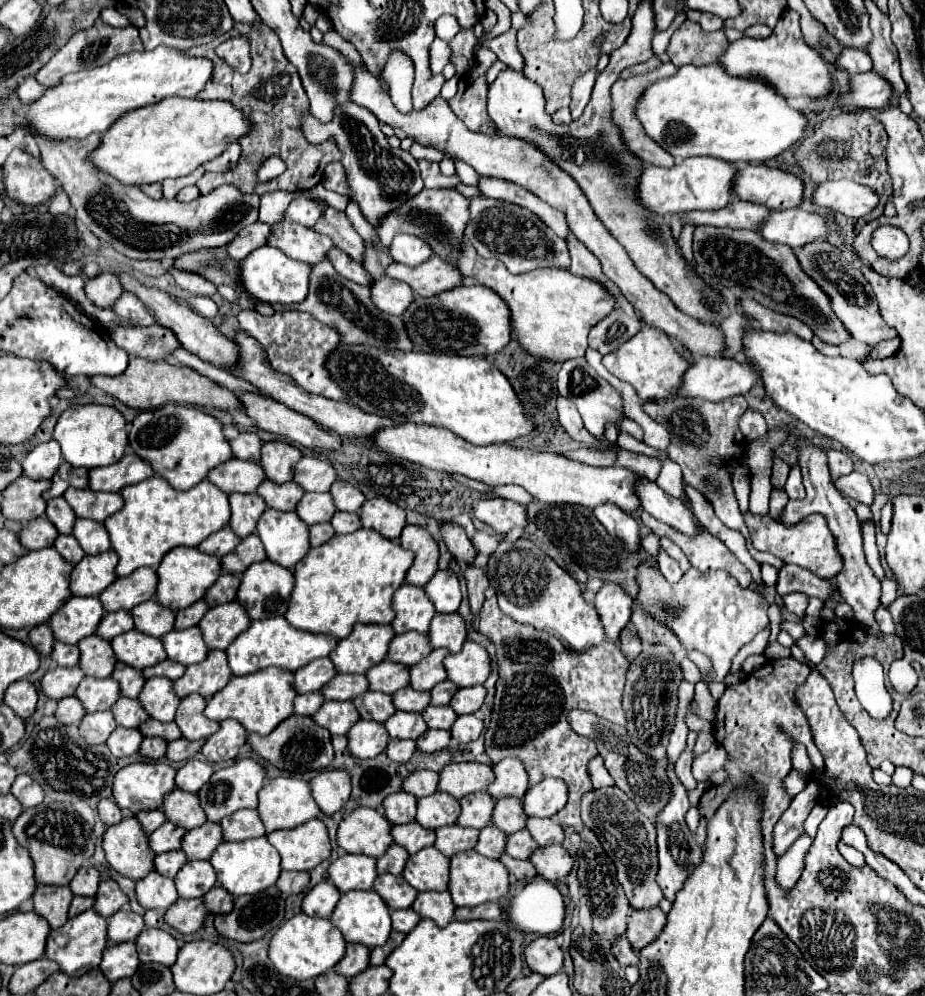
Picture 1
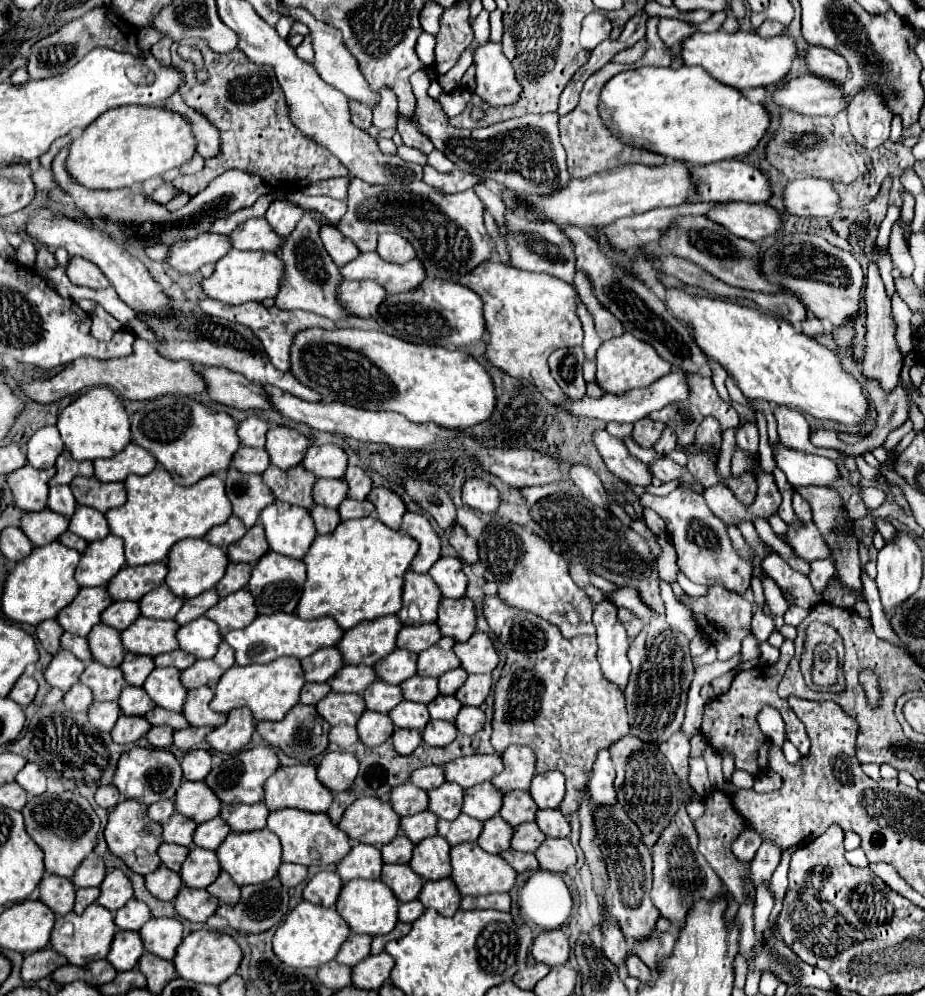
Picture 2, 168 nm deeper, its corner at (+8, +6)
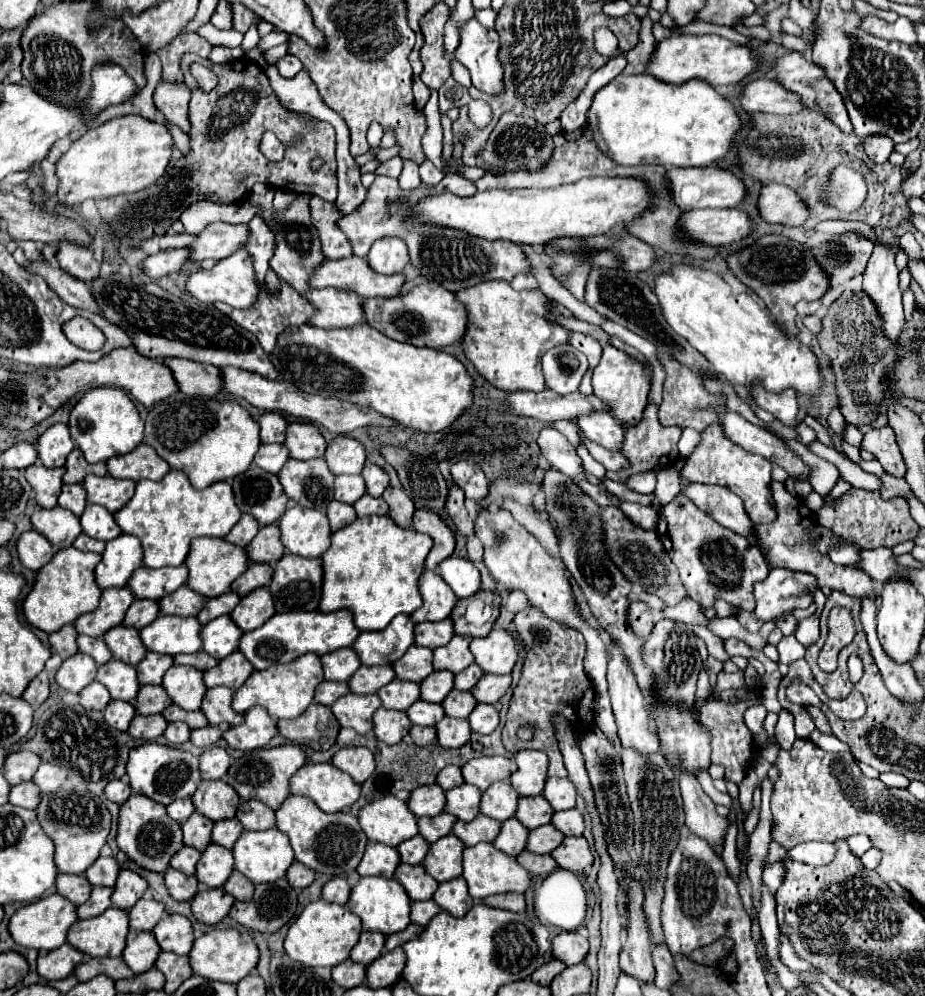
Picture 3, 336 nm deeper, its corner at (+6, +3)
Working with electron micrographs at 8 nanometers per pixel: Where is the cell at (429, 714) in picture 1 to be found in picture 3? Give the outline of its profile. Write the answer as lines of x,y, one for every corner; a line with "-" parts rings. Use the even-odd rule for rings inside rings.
451,691
447,699
443,701
445,715
455,719
467,719
471,711
477,707
477,699
471,695
471,691

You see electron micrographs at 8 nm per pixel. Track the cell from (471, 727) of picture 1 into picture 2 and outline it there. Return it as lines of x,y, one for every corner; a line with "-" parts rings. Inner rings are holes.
463,706
453,724
457,726
457,730
461,734
475,734
475,732
479,732
483,728
483,722
485,722
485,714
483,714
481,708

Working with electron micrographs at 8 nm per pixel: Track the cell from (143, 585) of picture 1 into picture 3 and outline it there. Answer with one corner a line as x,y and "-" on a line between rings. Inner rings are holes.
139,567
127,587
135,593
139,599
161,599
173,591
177,591
181,585
187,583
187,567
161,567
161,569
149,569
149,567

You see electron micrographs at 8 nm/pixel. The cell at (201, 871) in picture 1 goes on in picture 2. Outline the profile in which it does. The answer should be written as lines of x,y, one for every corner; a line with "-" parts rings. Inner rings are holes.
191,848
185,864
181,866
181,882
187,888
207,888
219,874
219,862
213,850

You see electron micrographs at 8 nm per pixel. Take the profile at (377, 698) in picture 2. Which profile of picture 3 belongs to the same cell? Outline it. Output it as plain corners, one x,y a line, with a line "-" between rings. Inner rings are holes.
395,679
379,691
379,697
383,699
383,707
387,709
407,711
407,707
411,707
415,701
421,699
421,687
419,683

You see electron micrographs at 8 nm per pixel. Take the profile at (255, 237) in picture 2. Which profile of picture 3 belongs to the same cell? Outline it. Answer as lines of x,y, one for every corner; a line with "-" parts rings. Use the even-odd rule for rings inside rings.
211,223
205,227
197,239
187,245
189,249
189,261
199,263
207,257
223,259
229,257
233,251
237,251
249,235
247,225
229,225
229,223

